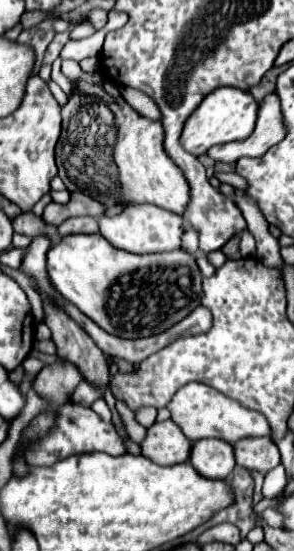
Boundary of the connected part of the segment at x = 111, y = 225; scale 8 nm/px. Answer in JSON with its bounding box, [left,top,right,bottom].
[99,205,185,253]

